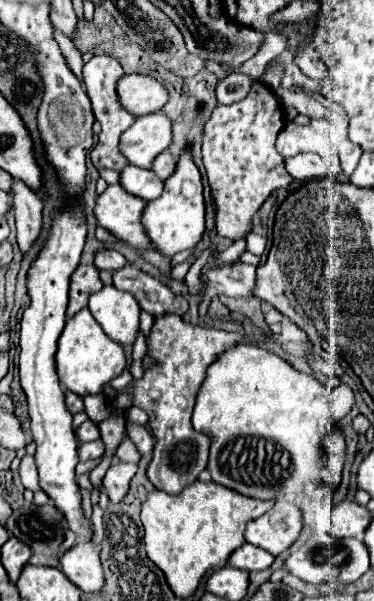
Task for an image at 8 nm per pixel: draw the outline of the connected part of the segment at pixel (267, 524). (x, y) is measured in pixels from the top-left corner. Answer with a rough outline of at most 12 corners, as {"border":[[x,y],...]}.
{"border":[[276,501],[246,541],[278,557],[298,539],[302,511]]}

